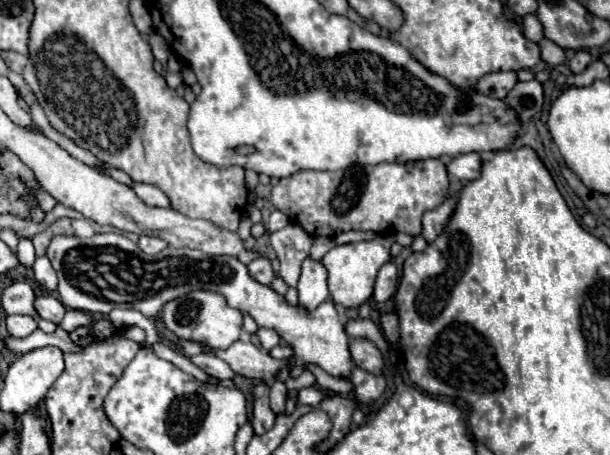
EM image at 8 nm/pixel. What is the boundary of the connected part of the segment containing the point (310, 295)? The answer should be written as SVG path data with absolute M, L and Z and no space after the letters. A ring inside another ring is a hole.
M304 261L302 275L298 281L298 295L300 307L314 311L320 303L328 299L328 283L326 283L326 269L320 261Z

